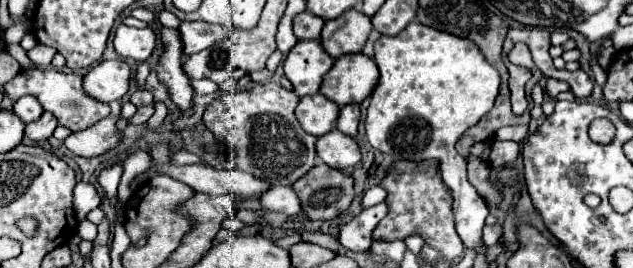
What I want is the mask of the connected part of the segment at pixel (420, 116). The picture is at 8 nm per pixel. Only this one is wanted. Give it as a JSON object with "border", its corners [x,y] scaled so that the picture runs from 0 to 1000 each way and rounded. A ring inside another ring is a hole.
{"border":[[[651,78],[622,138],[603,131],[591,190],[600,302],[585,362],[578,429],[581,534],[626,601],[692,601],[701,683],[714,705],[720,862],[739,929],[755,922],[765,817],[771,810],[771,765],[739,683],[736,601],[720,571],[717,534],[777,407],[790,317],[787,265],[771,243],[749,160],[679,108],[660,78]]]}

